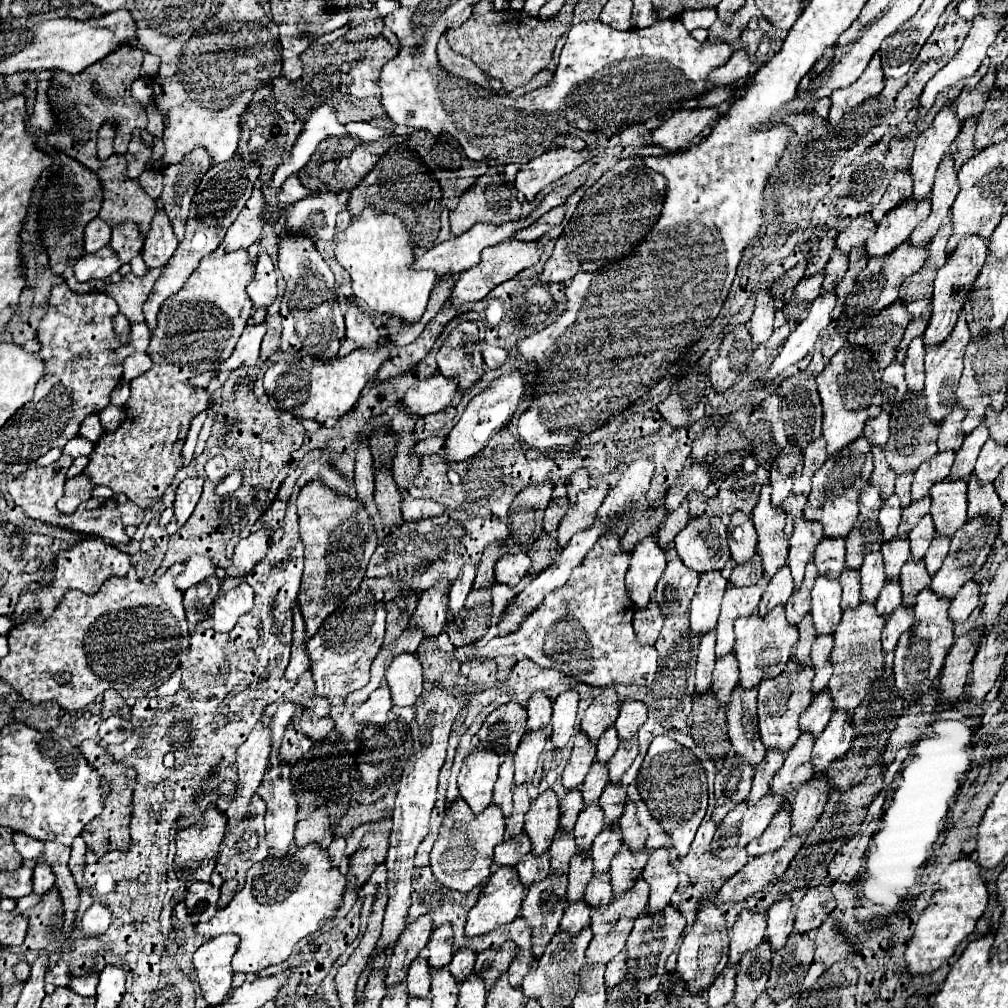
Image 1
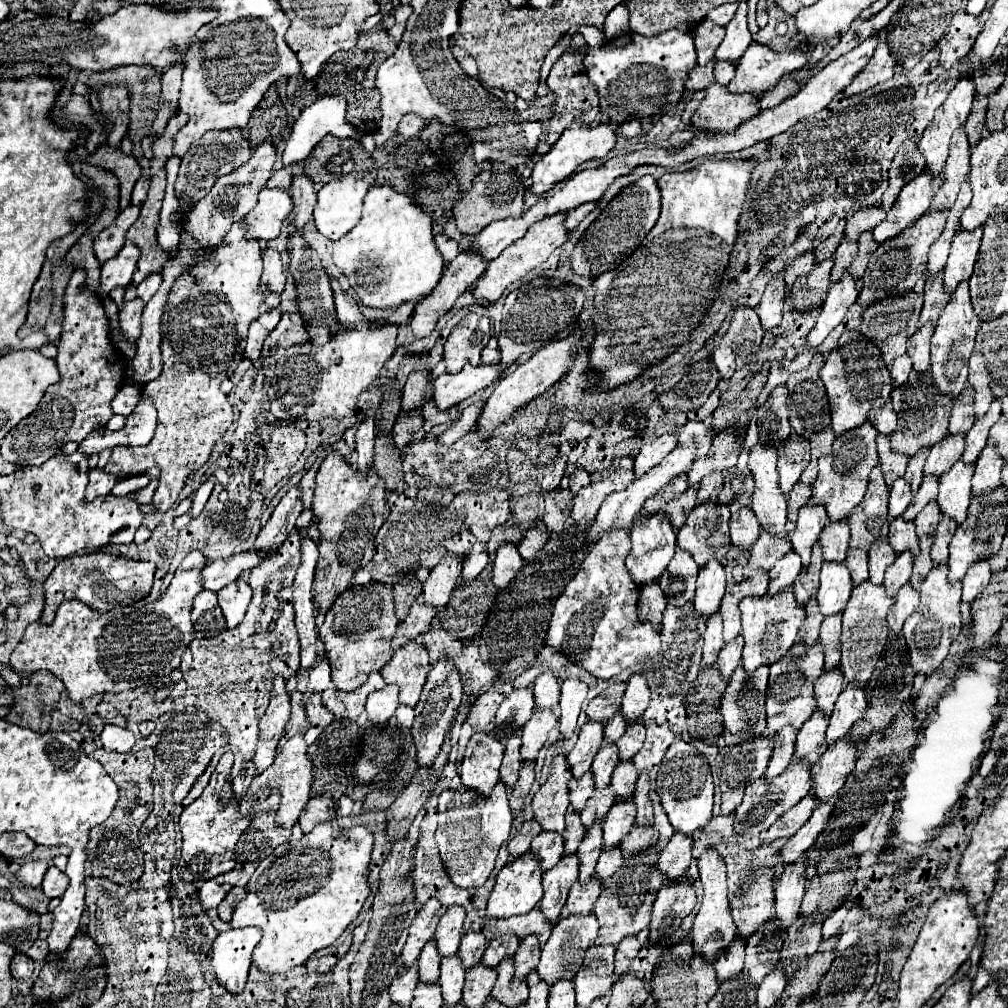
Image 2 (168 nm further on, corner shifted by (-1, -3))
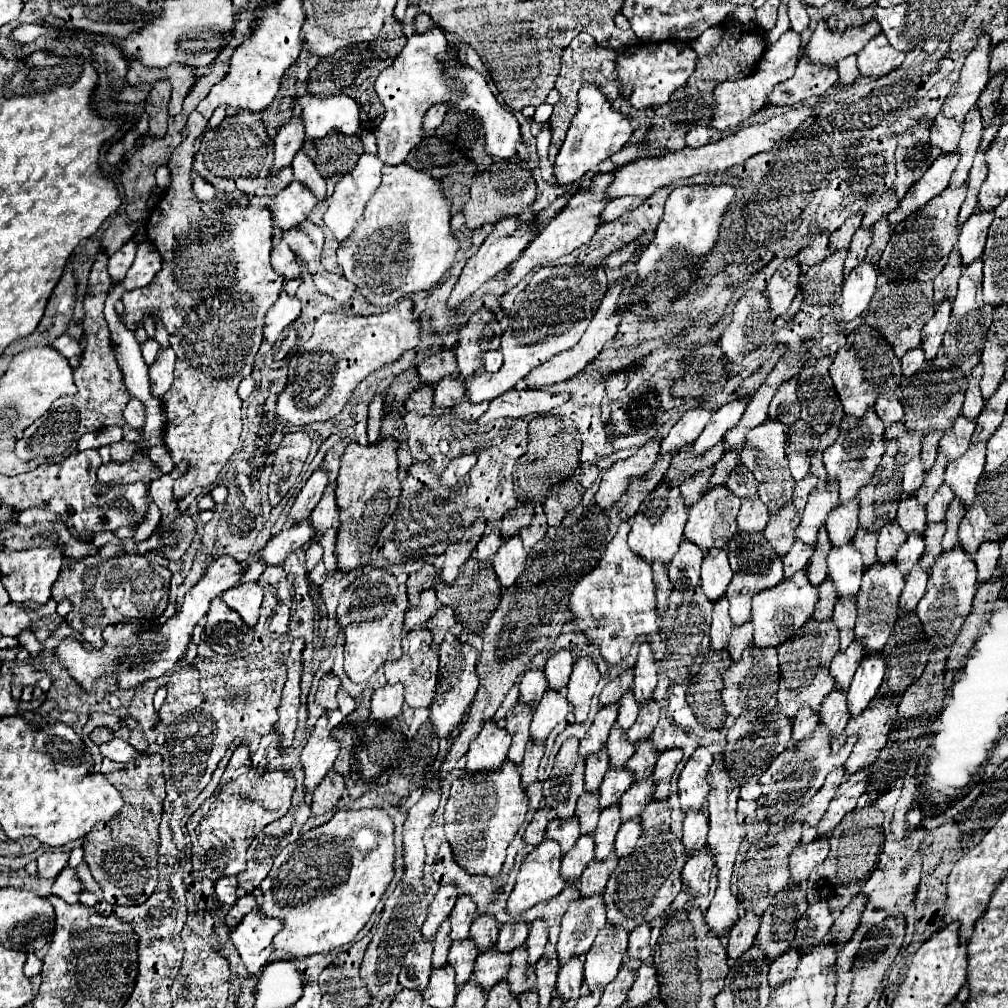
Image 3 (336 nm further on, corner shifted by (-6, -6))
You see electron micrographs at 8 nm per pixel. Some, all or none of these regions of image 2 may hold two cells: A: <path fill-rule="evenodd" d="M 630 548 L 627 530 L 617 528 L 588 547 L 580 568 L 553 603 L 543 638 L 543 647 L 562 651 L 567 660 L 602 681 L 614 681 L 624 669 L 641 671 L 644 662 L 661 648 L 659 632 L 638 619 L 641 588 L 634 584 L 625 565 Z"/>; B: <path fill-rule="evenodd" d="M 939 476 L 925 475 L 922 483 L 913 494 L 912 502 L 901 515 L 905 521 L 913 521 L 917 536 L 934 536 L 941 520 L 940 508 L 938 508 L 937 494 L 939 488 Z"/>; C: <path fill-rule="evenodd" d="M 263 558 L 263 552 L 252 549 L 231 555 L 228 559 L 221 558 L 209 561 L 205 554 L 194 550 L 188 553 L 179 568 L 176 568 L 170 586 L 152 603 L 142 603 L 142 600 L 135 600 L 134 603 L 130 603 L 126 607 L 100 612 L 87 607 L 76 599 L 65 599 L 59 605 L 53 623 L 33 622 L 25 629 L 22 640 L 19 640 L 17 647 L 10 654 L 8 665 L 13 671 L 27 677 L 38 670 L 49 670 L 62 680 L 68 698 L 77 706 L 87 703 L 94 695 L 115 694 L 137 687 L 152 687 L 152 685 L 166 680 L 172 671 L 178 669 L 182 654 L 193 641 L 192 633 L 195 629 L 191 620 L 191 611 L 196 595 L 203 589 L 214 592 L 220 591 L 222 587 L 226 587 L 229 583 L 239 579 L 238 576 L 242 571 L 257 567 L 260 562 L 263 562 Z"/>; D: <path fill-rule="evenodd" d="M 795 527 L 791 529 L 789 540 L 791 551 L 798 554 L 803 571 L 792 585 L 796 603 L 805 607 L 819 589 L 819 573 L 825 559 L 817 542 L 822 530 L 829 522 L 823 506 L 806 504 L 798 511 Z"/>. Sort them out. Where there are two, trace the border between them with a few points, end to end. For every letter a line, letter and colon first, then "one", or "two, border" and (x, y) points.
A: one
B: two, border (936, 501), (932, 500), (928, 503), (913, 518), (914, 521)
C: two, border (209, 562), (200, 570), (200, 584), (203, 588)
D: two, border (816, 541), (811, 547), (810, 560), (803, 568)

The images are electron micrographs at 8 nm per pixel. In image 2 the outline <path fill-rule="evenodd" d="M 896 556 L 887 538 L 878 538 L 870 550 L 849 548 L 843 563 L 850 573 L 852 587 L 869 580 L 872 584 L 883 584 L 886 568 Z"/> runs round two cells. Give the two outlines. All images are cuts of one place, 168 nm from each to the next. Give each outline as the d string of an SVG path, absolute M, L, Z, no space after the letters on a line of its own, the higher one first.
M878 538L868 552L869 580L872 584L883 584L886 568L896 560L889 539Z
M849 548L846 560L843 563L850 573L853 588L858 587L858 584L869 581L867 550Z

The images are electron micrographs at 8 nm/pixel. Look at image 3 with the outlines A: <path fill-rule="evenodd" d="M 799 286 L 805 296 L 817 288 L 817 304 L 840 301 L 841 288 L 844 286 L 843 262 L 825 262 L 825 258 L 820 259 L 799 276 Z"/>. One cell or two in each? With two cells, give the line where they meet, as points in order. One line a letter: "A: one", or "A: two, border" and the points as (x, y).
A: one

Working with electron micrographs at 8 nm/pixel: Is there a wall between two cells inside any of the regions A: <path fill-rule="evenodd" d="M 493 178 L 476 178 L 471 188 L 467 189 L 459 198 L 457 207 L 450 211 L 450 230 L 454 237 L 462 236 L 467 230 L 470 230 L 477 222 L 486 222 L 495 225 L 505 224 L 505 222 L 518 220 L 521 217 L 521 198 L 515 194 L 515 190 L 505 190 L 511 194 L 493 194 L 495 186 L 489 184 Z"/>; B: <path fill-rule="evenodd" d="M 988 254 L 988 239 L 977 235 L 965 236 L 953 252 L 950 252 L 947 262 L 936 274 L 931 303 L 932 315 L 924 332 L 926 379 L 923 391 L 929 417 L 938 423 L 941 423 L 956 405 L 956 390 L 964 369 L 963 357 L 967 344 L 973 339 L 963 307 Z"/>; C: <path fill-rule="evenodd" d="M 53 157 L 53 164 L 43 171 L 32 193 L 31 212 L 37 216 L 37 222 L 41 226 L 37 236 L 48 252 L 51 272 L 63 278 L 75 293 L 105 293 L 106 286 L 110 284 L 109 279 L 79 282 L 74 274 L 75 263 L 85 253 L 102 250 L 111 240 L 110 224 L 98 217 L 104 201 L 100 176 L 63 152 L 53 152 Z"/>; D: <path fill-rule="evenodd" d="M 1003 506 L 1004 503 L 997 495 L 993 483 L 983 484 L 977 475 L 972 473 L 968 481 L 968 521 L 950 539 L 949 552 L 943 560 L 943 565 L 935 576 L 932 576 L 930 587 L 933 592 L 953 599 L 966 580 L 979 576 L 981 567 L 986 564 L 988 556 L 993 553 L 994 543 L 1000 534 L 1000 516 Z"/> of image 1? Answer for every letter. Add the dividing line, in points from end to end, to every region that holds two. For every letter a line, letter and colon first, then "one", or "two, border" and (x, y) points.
A: one
B: two, border (962, 309), (958, 312), (956, 321), (948, 335), (939, 343), (926, 349)
C: two, border (97, 217), (83, 231), (83, 247), (86, 252)
D: two, border (968, 519), (974, 515), (984, 515), (999, 521)

